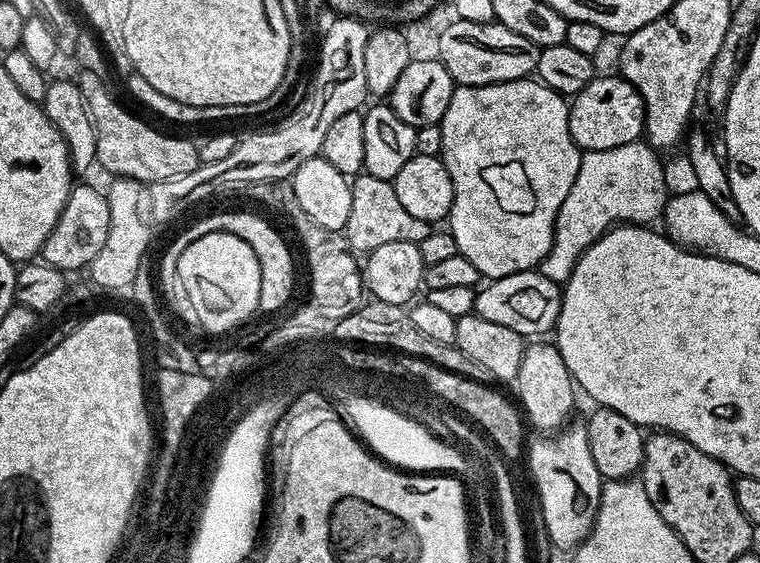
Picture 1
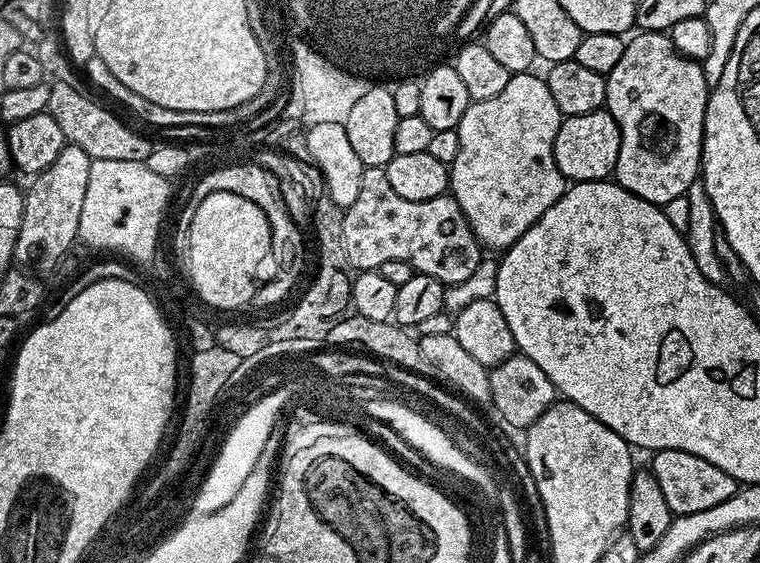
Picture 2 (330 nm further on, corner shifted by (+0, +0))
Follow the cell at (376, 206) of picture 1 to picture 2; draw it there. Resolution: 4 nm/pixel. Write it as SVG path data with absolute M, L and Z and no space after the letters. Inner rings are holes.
M365 168L358 198L343 211L342 230L354 270L370 272L382 262L410 262L413 273L430 274L446 286L466 282L478 270L482 245L462 214L462 206L450 194L430 198L430 202L410 202L394 194L383 168Z

